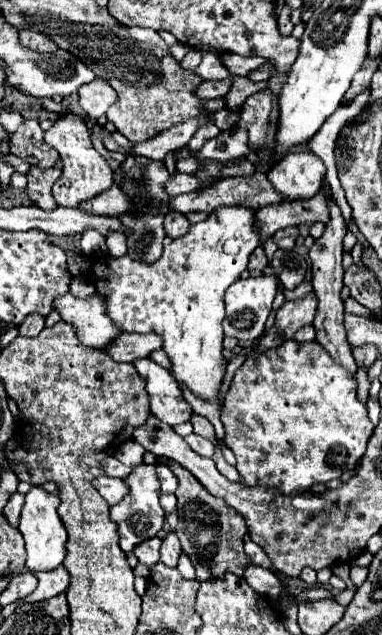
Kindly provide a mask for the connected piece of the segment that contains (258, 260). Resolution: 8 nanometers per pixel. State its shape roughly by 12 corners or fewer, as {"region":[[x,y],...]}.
{"region":[[261,246],[255,248],[249,260],[249,270],[263,272],[267,264]]}

